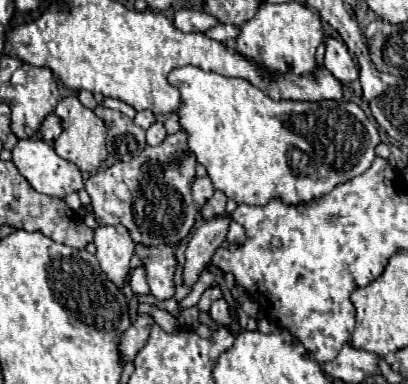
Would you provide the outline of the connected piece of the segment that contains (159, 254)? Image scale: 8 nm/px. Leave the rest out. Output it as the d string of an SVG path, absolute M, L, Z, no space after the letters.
M136 244L134 254L140 258L142 268L146 270L146 280L150 286L150 296L156 300L174 298L174 272L176 272L176 254L172 244L146 246Z

